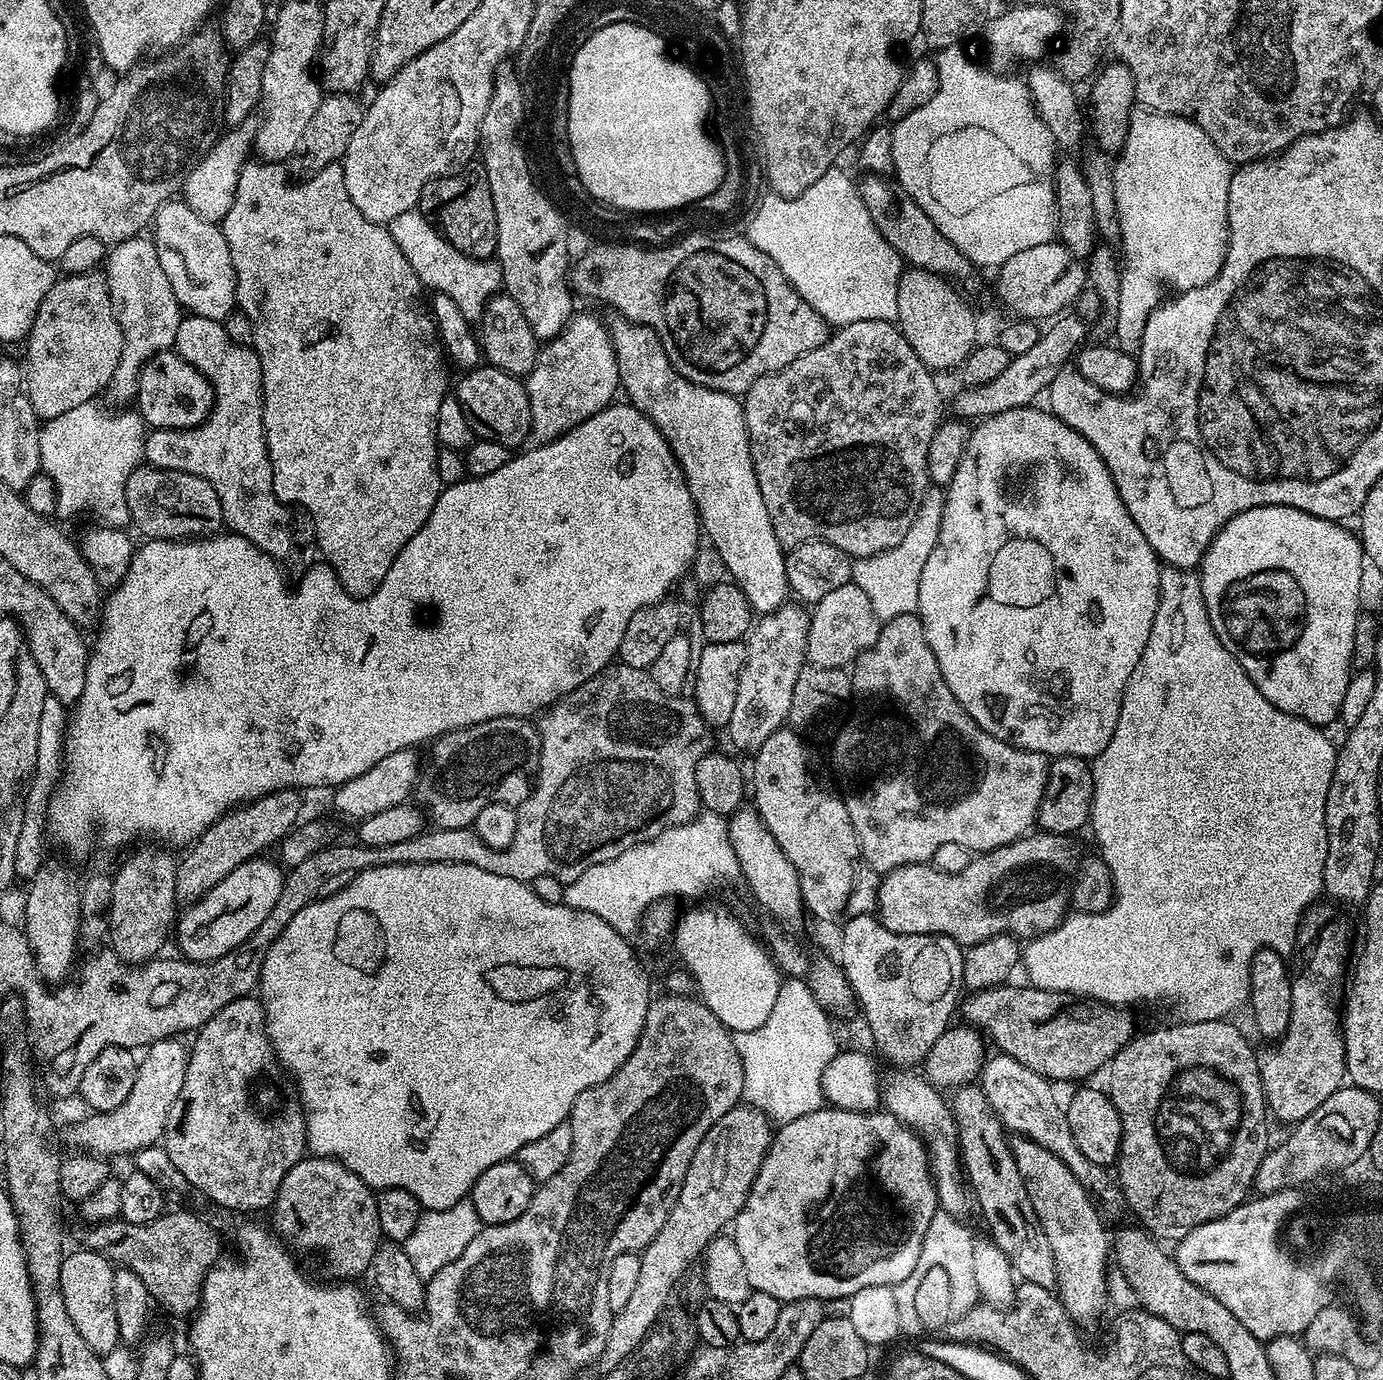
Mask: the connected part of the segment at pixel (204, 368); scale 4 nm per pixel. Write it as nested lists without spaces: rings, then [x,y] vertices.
[[[191,314],[185,315],[181,319],[178,326],[178,334],[176,335],[176,342],[174,350],[186,362],[190,362],[199,370],[205,378],[212,383],[212,391],[214,393],[214,412],[220,421],[217,424],[213,422],[205,423],[199,428],[191,429],[189,440],[184,440],[180,444],[180,448],[154,448],[148,446],[144,451],[144,460],[153,468],[173,468],[174,470],[182,470],[190,474],[198,474],[198,478],[206,478],[206,482],[210,482],[210,486],[214,486],[214,494],[218,494],[218,502],[222,502],[222,514],[224,515],[224,523],[235,535],[246,538],[254,546],[258,546],[266,555],[273,558],[281,558],[280,556],[288,556],[292,552],[292,536],[288,533],[288,523],[291,522],[292,516],[288,513],[289,505],[285,501],[280,500],[274,494],[274,482],[272,481],[272,463],[268,457],[268,447],[266,446],[266,438],[264,437],[264,391],[262,390],[262,366],[260,360],[256,357],[255,347],[239,344],[230,338],[230,334],[226,334],[223,323],[218,320],[211,320],[210,318],[202,318],[201,316],[194,316]]]

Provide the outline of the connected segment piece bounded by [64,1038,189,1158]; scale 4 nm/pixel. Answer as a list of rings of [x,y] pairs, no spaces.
[[[179,1039],[156,1040],[143,1049],[136,1065],[134,1086],[126,1094],[126,1102],[109,1112],[92,1112],[85,1120],[72,1124],[64,1132],[69,1149],[87,1152],[93,1156],[124,1156],[135,1154],[144,1147],[159,1145],[164,1139],[166,1118],[170,1118],[170,1106],[182,1090],[182,1082],[188,1069],[189,1049],[179,1044]]]

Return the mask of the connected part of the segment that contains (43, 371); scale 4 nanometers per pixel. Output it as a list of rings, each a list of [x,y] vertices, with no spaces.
[[[97,270],[57,279],[37,311],[33,326],[26,337],[27,344],[26,391],[28,401],[32,403],[32,409],[41,421],[54,419],[76,406],[95,401],[99,392],[103,388],[105,391],[111,385],[114,370],[118,370],[118,362],[124,349],[124,327],[120,324],[118,309],[112,302],[107,275]]]

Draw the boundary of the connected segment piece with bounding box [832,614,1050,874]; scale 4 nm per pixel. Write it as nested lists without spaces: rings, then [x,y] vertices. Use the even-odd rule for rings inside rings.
[[[902,614],[893,620],[883,621],[874,646],[870,646],[856,657],[851,665],[850,675],[854,707],[851,709],[852,717],[848,721],[845,719],[839,725],[840,733],[838,733],[839,728],[835,733],[837,736],[832,744],[832,768],[836,771],[837,778],[840,779],[838,788],[843,795],[846,810],[850,814],[850,822],[858,838],[863,863],[867,864],[873,872],[883,874],[903,864],[923,864],[931,861],[934,850],[938,850],[938,846],[946,842],[958,842],[958,846],[967,848],[973,854],[979,854],[1001,848],[1020,839],[1022,832],[1021,829],[1016,828],[1016,820],[1029,820],[1030,822],[1035,819],[1046,786],[1049,757],[1043,752],[1027,752],[1025,748],[1017,748],[1014,744],[1007,744],[1004,740],[994,738],[994,734],[982,730],[982,726],[978,726],[978,722],[974,722],[974,718],[966,714],[958,698],[954,698],[950,686],[946,686],[946,678],[942,678],[938,658],[934,658],[934,650],[930,650],[930,642],[926,642],[926,634],[919,615]]]

